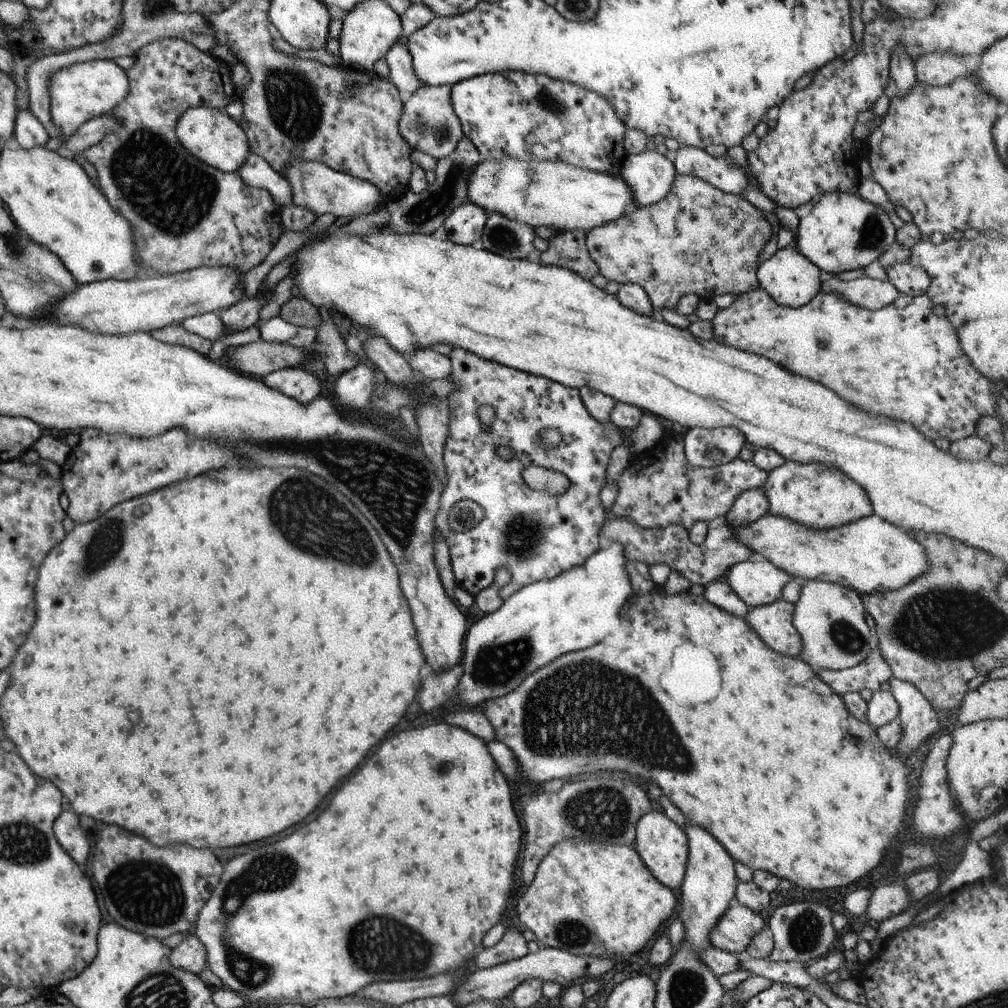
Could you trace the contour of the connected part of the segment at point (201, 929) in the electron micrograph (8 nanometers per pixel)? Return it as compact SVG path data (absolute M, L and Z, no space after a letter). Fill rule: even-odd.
M431 724L425 728L399 732L383 740L367 756L367 760L363 760L359 770L333 792L327 808L317 818L277 842L253 848L241 856L231 858L223 868L217 888L213 888L210 897L199 910L191 930L205 947L207 968L220 979L223 988L239 993L245 1000L263 1001L268 1005L299 1002L303 1006L309 1006L327 998L355 994L360 992L361 986L369 982L424 979L461 969L472 958L473 950L477 948L477 952L481 948L481 938L485 932L499 923L501 914L505 912L505 904L513 886L513 870L519 855L521 838L509 786L503 773L496 767L486 744L468 730L448 724Z

